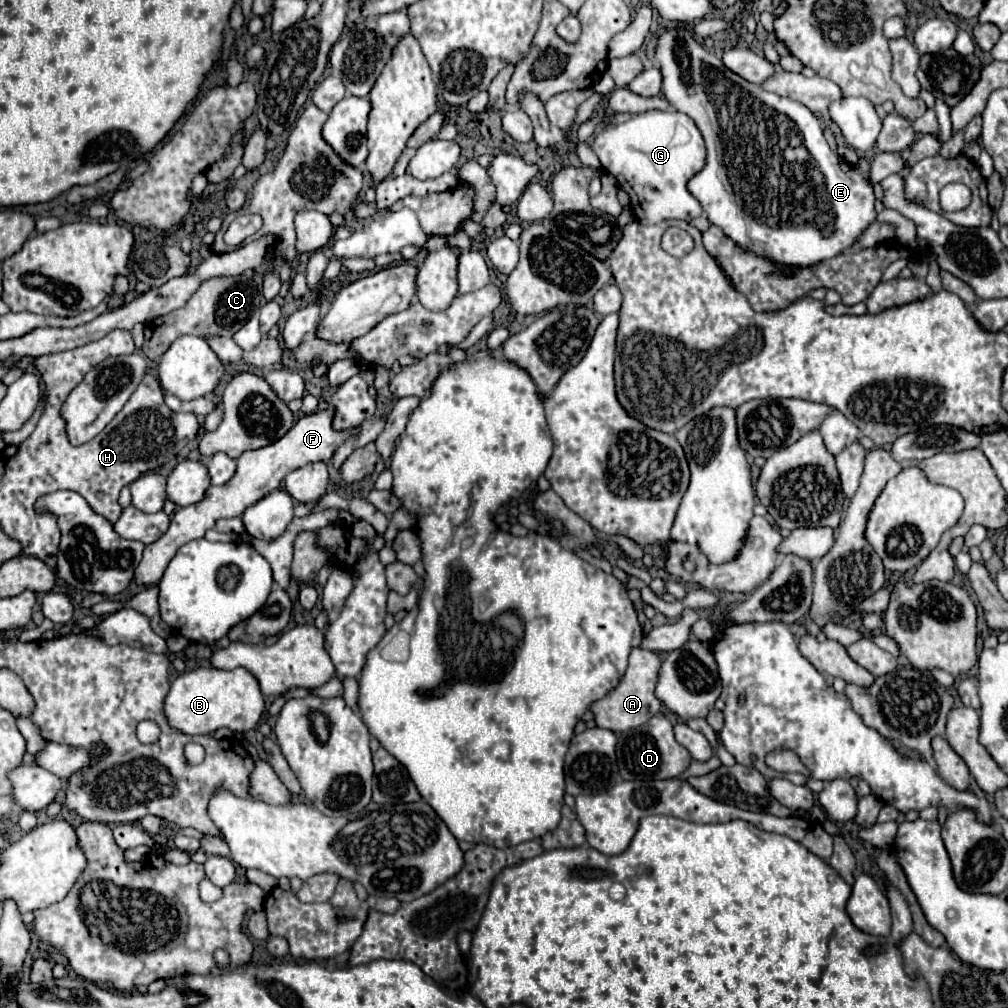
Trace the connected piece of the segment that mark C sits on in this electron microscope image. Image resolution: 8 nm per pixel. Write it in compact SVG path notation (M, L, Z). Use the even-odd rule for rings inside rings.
M250 275L238 277L212 277L196 289L196 293L186 301L182 309L176 309L164 317L158 317L146 325L146 341L142 351L148 359L160 361L160 357L168 351L168 345L182 335L198 335L198 337L232 337L232 333L240 331L244 323L258 311L260 293Z

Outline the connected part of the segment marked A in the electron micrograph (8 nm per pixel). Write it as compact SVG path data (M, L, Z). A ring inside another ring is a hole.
M642 647L634 649L630 653L630 665L628 665L626 675L622 677L620 685L614 691L610 691L604 699L592 703L590 711L596 715L596 725L610 729L614 733L620 733L620 731L628 731L632 727L644 725L654 715L658 715L662 703L654 695L654 689L656 689L656 681L658 681L658 675L660 675L660 665L662 665L662 659L660 659L658 653L646 651Z

